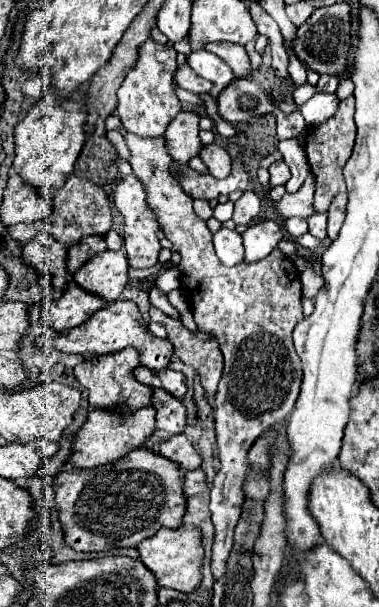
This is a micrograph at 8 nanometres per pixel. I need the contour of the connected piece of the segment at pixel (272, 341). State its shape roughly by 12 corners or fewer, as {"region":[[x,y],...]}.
{"region":[[125,134],[129,164],[181,254],[215,394],[213,576],[241,514],[247,452],[301,386],[295,264],[227,268],[165,138]]}

